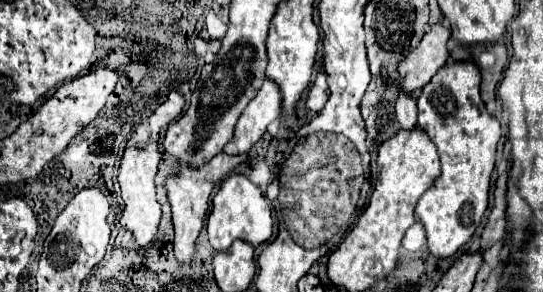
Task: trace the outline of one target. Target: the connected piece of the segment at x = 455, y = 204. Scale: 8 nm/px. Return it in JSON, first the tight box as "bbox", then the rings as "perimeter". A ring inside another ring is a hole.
{"bbox":[415,61,501,257],"perimeter":[[[471,61],[445,65],[417,93],[419,129],[429,135],[441,157],[441,175],[417,201],[415,215],[425,225],[427,245],[435,257],[451,257],[481,225],[489,203],[489,179],[501,139],[501,123],[485,109],[479,95],[481,73]]]}

